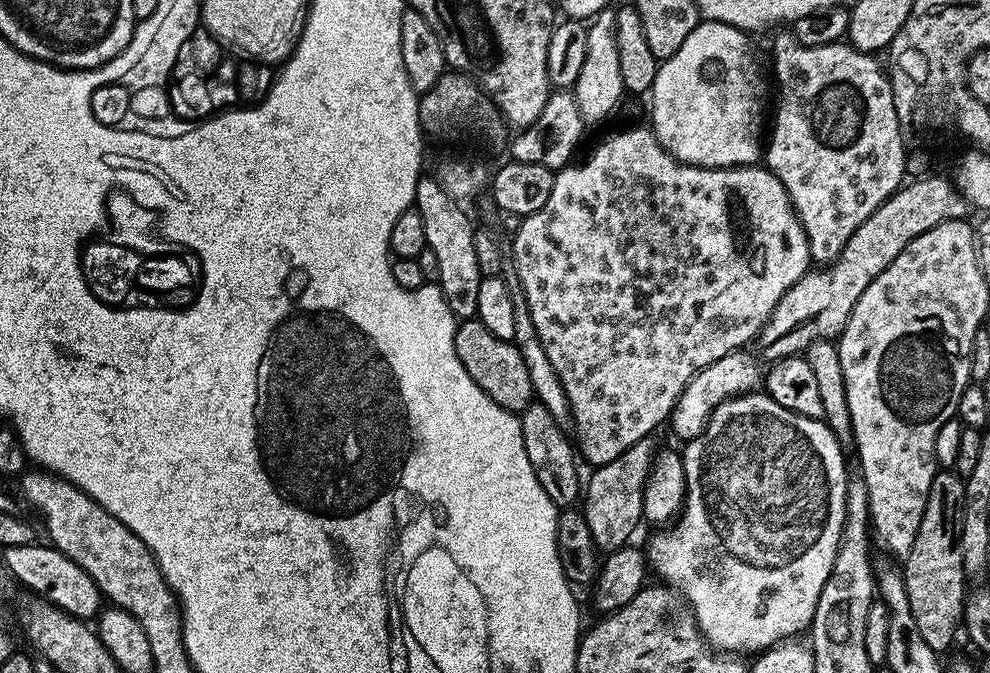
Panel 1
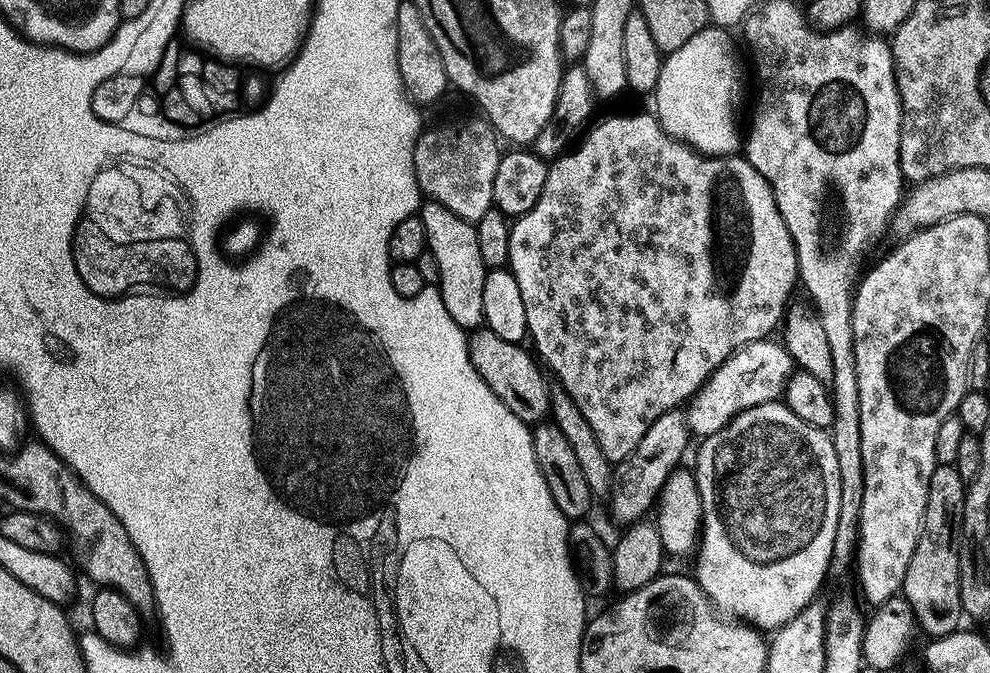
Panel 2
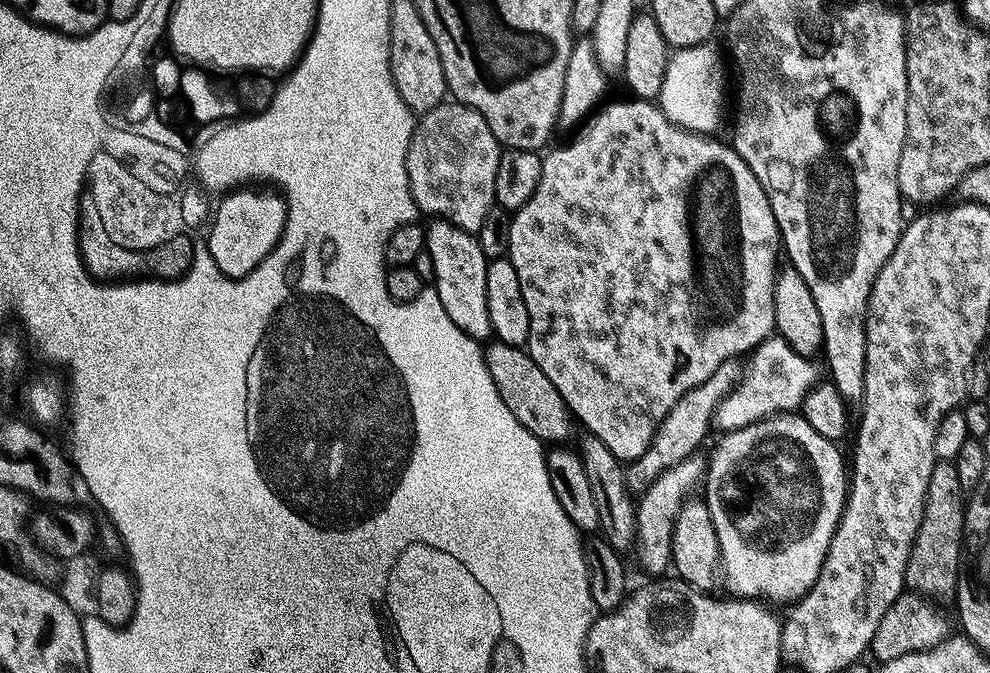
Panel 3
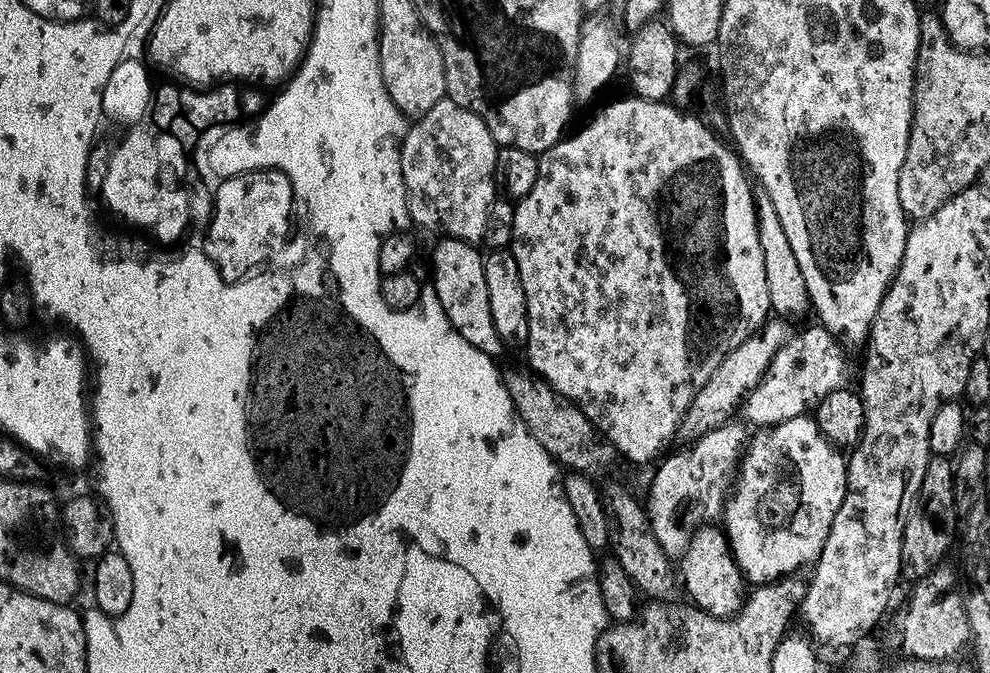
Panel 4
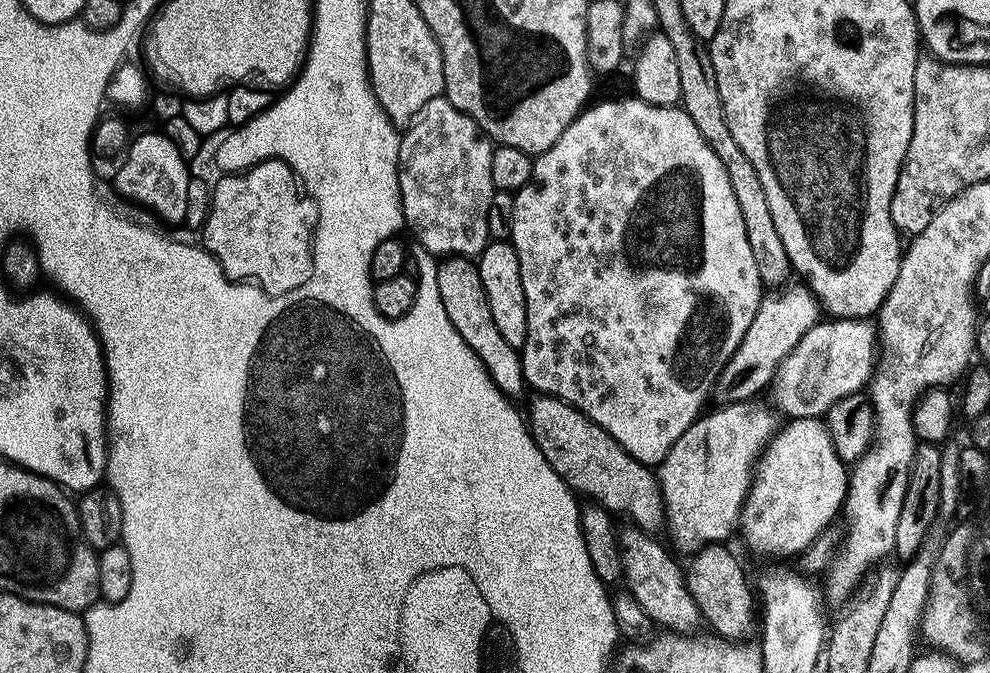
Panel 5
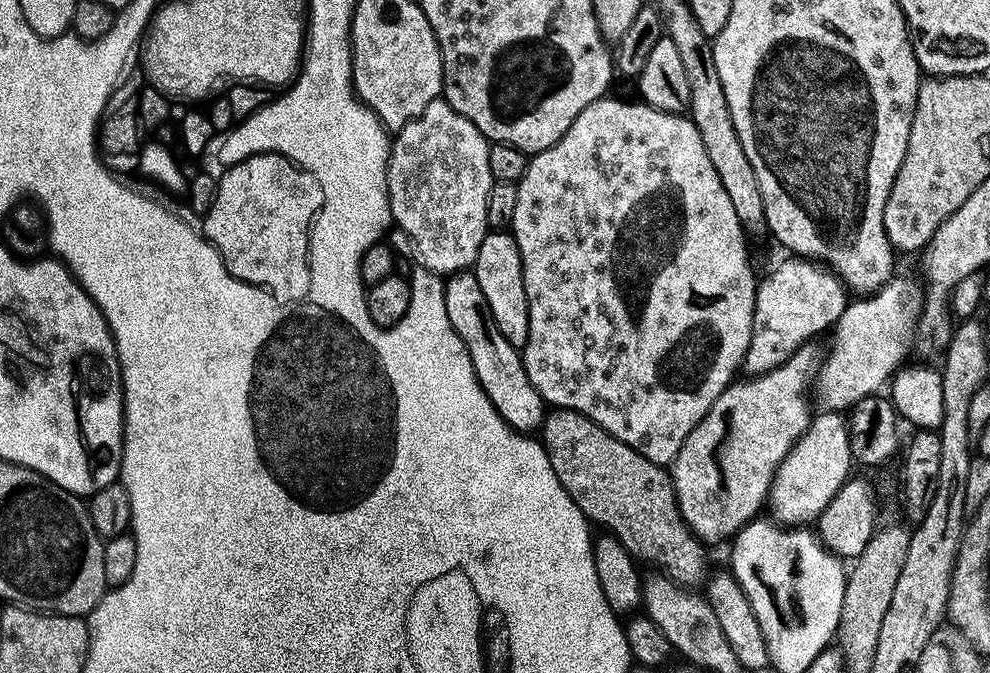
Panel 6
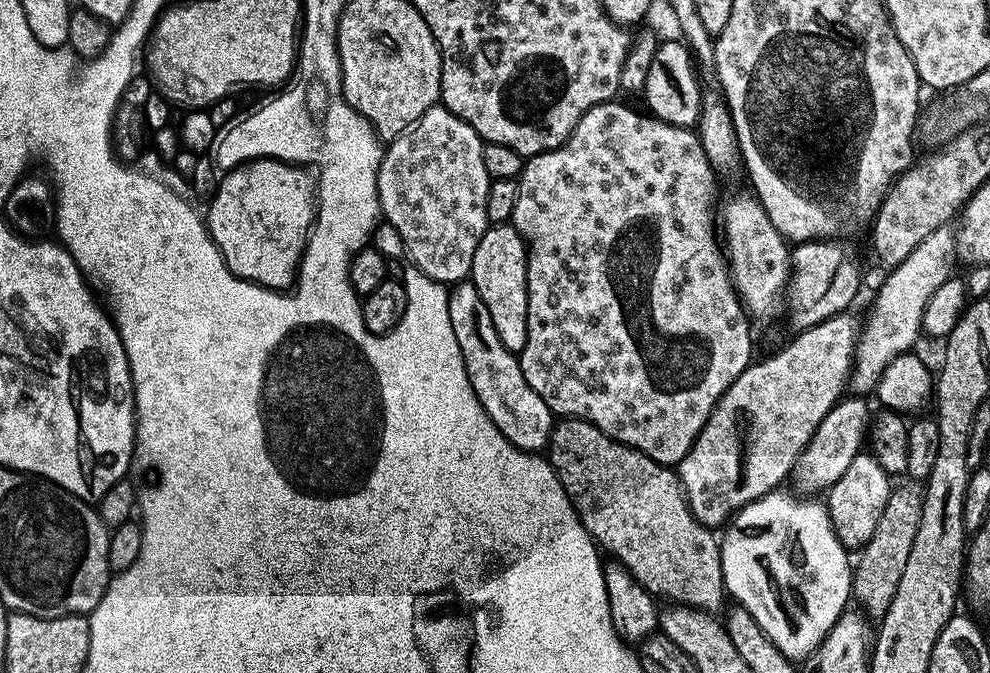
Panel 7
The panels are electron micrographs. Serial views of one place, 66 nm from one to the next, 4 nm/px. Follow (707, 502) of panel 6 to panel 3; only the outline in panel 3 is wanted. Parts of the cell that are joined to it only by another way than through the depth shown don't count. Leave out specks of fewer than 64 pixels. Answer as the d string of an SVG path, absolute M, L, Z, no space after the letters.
M693 454L688 459L678 462L678 466L670 466L670 470L662 473L654 483L645 488L636 505L636 538L634 553L640 568L649 572L649 577L660 578L669 571L672 558L672 535L676 525L676 515L684 501L693 495L692 492L701 487L706 476L706 460L700 454Z

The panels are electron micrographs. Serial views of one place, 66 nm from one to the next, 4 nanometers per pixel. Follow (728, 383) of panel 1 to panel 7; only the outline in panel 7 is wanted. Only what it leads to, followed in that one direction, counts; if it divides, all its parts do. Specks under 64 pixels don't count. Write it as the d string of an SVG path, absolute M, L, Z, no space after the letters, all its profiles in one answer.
M945 226L934 230L898 267L887 273L884 285L876 296L876 305L868 316L868 326L859 333L856 355L850 377L851 391L868 394L875 389L882 370L890 366L894 358L905 355L916 339L922 336L921 324L928 300L953 275L952 259L957 259L956 237L953 229Z

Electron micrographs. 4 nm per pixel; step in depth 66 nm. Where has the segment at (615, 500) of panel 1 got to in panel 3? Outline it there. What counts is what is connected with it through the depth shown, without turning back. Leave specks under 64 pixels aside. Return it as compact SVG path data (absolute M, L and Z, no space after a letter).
M733 358L722 362L722 366L718 366L718 370L710 374L710 378L706 378L706 382L694 386L694 390L682 394L682 398L674 402L668 417L660 423L646 454L642 454L627 465L628 486L633 493L643 493L644 489L650 487L662 473L670 470L670 466L678 466L678 462L688 459L699 449L696 447L707 438L708 427L713 427L716 408L729 396L740 380L742 364L738 361L739 359Z

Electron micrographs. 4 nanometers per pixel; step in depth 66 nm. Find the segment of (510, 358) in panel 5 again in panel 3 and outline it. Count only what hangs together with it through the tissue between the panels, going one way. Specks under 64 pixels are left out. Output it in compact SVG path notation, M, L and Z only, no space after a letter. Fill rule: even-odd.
M445 220L427 221L424 247L433 258L434 287L442 298L442 310L450 314L450 322L474 341L484 342L492 336L490 310L486 310L486 270L488 258L482 252L477 237ZM485 339L485 340L484 340Z

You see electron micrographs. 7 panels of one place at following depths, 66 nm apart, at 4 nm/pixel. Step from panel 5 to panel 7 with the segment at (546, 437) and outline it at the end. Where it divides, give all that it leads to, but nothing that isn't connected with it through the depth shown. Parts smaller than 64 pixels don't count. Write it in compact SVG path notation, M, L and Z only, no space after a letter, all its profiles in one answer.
M564 418L559 421L552 429L552 438L550 441L550 463L556 476L562 482L562 486L566 490L566 494L570 498L570 502L574 506L574 510L578 514L578 518L582 522L582 526L592 536L593 541L611 559L617 560L618 563L624 564L626 570L630 570L632 577L639 582L641 586L653 596L664 602L671 602L676 606L686 608L701 608L704 612L713 614L719 613L719 608L725 607L726 593L724 590L724 575L722 574L722 562L720 561L720 540L718 539L709 525L702 523L692 512L691 505L688 504L688 495L684 492L684 485L681 484L680 478L675 467L660 464L654 458L650 458L644 452L639 452L637 448L631 448L627 442L615 444L613 437L609 433L603 432L600 428L595 428L589 420L578 420L575 418Z

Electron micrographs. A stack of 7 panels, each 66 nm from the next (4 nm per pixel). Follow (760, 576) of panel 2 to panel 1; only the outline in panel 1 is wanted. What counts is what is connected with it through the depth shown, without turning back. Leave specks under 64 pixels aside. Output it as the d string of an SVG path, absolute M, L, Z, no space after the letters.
M763 391L746 392L742 396L731 396L730 399L724 400L712 411L708 417L708 425L696 435L693 440L687 441L683 445L682 455L684 458L684 470L686 472L687 493L684 497L684 507L679 513L678 519L674 526L664 526L656 530L652 537L648 540L648 548L646 547L646 564L649 569L652 568L661 576L665 585L677 589L681 596L692 606L692 611L696 614L696 623L700 626L700 631L704 633L704 639L712 645L713 648L725 654L745 654L744 652L752 652L751 654L760 654L765 650L774 647L776 644L783 644L785 640L790 640L801 635L800 631L807 629L812 623L812 619L816 614L818 606L818 598L822 594L822 586L826 586L826 578L830 578L830 570L834 566L834 558L838 554L838 546L840 545L840 535L842 534L842 522L844 521L844 499L846 498L846 486L850 475L849 469L844 469L845 449L841 447L839 441L836 440L835 434L831 432L824 420L815 420L814 418L806 418L802 414L794 414L794 410L786 410L786 406L778 406L778 402L774 402L774 398L770 398Z

